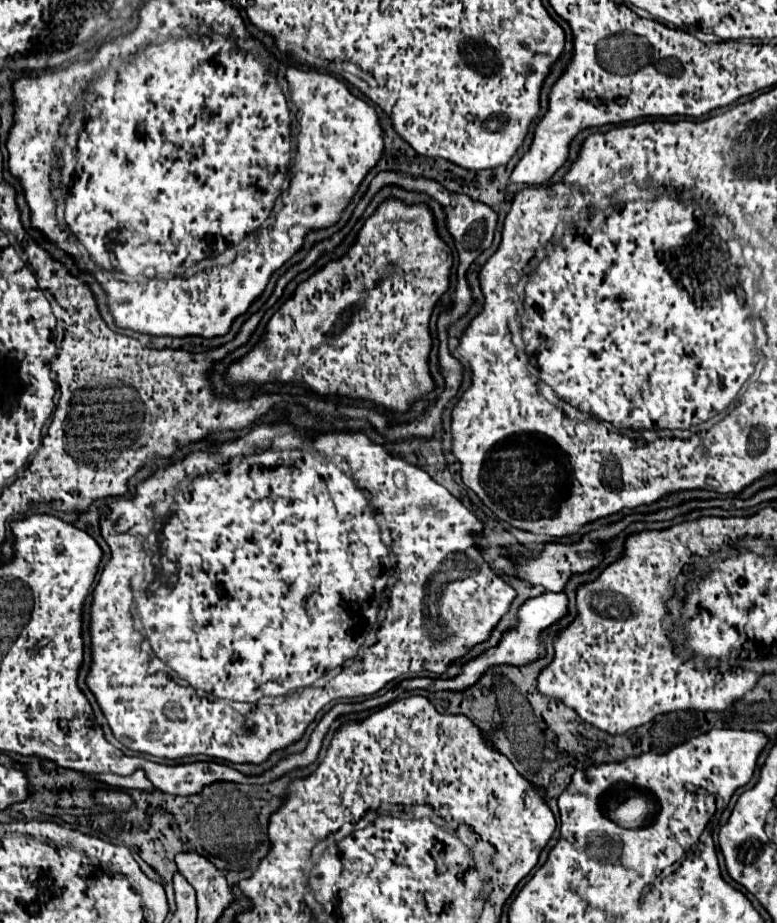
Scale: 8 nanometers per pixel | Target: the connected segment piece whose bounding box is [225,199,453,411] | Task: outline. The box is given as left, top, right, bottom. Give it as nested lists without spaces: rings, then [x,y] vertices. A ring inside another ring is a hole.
[[[389,199],[385,201],[371,219],[365,221],[355,245],[349,249],[349,255],[339,259],[339,261],[331,261],[327,263],[321,271],[317,271],[309,281],[301,283],[297,287],[297,293],[293,299],[289,299],[269,321],[267,325],[267,335],[263,337],[263,341],[251,351],[247,353],[239,363],[231,365],[227,371],[227,381],[231,385],[241,385],[241,383],[265,383],[265,381],[289,381],[295,385],[303,385],[319,395],[347,395],[347,397],[355,397],[355,399],[369,399],[373,403],[379,403],[387,409],[397,409],[397,411],[407,411],[409,405],[427,395],[433,389],[433,379],[429,375],[427,369],[427,357],[429,357],[429,349],[431,349],[431,337],[429,337],[429,317],[433,311],[433,305],[437,303],[437,299],[447,291],[449,287],[449,273],[451,273],[451,265],[453,265],[453,255],[451,249],[441,241],[441,237],[435,231],[435,221],[431,211],[425,205],[413,205],[407,207],[405,203],[397,201],[397,199]]]

